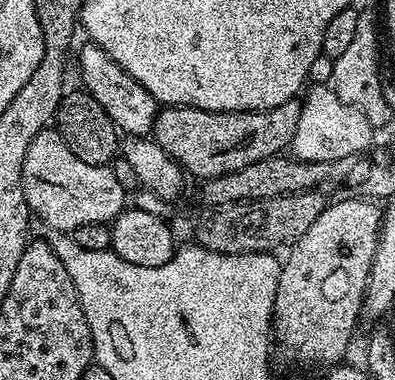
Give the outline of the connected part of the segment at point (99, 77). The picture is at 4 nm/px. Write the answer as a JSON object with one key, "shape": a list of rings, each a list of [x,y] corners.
{"shape":[[[84,43],[81,47],[80,77],[84,80],[83,88],[102,105],[121,134],[147,138],[155,130],[158,102],[154,95],[150,95],[134,75],[126,75],[126,71],[122,71],[122,67],[102,51],[102,47],[91,43]]]}

